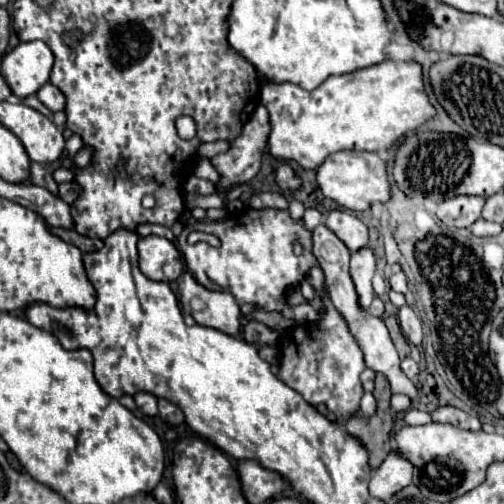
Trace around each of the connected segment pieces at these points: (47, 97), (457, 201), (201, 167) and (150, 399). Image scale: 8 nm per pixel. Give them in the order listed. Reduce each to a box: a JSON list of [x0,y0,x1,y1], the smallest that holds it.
[[35,84,65,112],[437,196,485,228],[194,157,219,185],[135,392,157,416]]

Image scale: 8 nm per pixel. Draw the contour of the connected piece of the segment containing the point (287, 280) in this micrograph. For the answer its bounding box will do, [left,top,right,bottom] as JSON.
[177,210,317,312]

